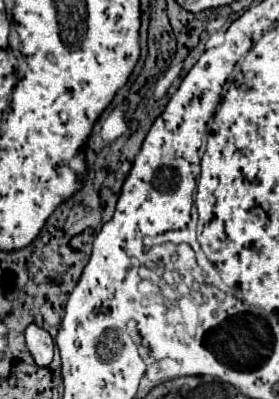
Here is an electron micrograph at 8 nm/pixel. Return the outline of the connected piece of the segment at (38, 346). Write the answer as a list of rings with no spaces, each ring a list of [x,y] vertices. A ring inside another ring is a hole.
[[[31,324],[25,330],[25,338],[27,338],[27,348],[33,356],[33,360],[37,362],[37,366],[45,368],[51,364],[53,360],[53,350],[55,350],[55,342],[51,338],[51,334],[35,324]]]

